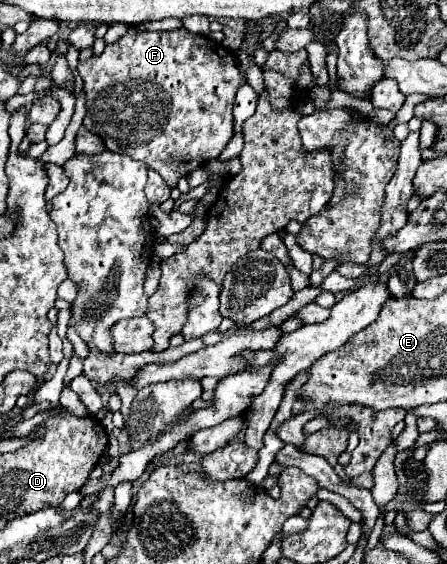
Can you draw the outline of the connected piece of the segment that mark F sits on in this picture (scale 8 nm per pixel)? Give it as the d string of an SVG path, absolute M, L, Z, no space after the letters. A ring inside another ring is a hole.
M128 27L128 31L116 43L106 45L106 49L104 49L104 53L100 57L90 57L88 61L80 61L78 63L78 71L80 71L82 79L84 79L84 91L86 91L84 127L88 131L92 131L94 135L98 135L108 151L114 151L114 153L120 153L120 155L128 155L128 157L148 165L148 169L154 169L156 173L160 173L162 179L168 183L168 187L176 187L180 177L190 175L194 169L200 169L204 163L208 163L210 159L218 157L224 151L226 143L232 139L232 125L234 125L232 105L234 105L236 91L242 85L242 77L240 77L240 71L238 71L238 63L236 63L234 51L228 51L220 43L216 45L210 37L192 35L184 27L178 29L178 31L138 31L136 27Z

